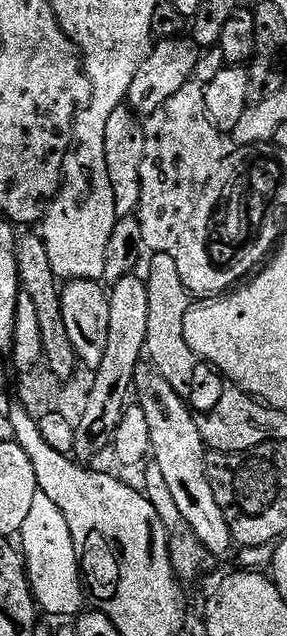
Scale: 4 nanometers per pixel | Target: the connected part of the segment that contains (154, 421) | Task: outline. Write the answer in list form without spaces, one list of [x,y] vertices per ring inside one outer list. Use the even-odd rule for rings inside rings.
[[[141,364],[137,367],[135,379],[136,405],[143,408],[143,413],[147,415],[147,424],[151,431],[151,462],[152,465],[163,472],[163,481],[167,483],[167,489],[171,492],[175,505],[179,507],[179,516],[182,523],[187,527],[188,533],[200,542],[206,555],[217,558],[225,558],[229,554],[229,549],[234,549],[235,543],[231,536],[231,528],[227,528],[227,520],[223,520],[223,508],[215,501],[215,492],[211,492],[211,484],[207,480],[207,464],[205,456],[207,447],[199,428],[193,419],[193,413],[189,410],[189,405],[177,395],[175,388],[165,377],[159,373],[152,365]]]

